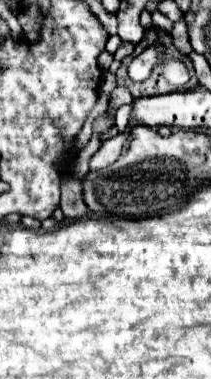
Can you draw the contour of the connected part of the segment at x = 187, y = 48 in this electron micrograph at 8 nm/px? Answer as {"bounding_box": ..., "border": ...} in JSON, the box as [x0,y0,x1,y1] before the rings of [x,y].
{"bounding_box":[171,18,193,56],"border":[[[181,18],[179,22],[175,22],[175,26],[173,26],[173,30],[171,30],[171,36],[173,36],[175,48],[177,48],[181,54],[189,56],[189,54],[193,52],[191,44],[189,44],[189,38],[187,38],[187,26],[185,26],[185,20],[183,20],[183,18]]]}

